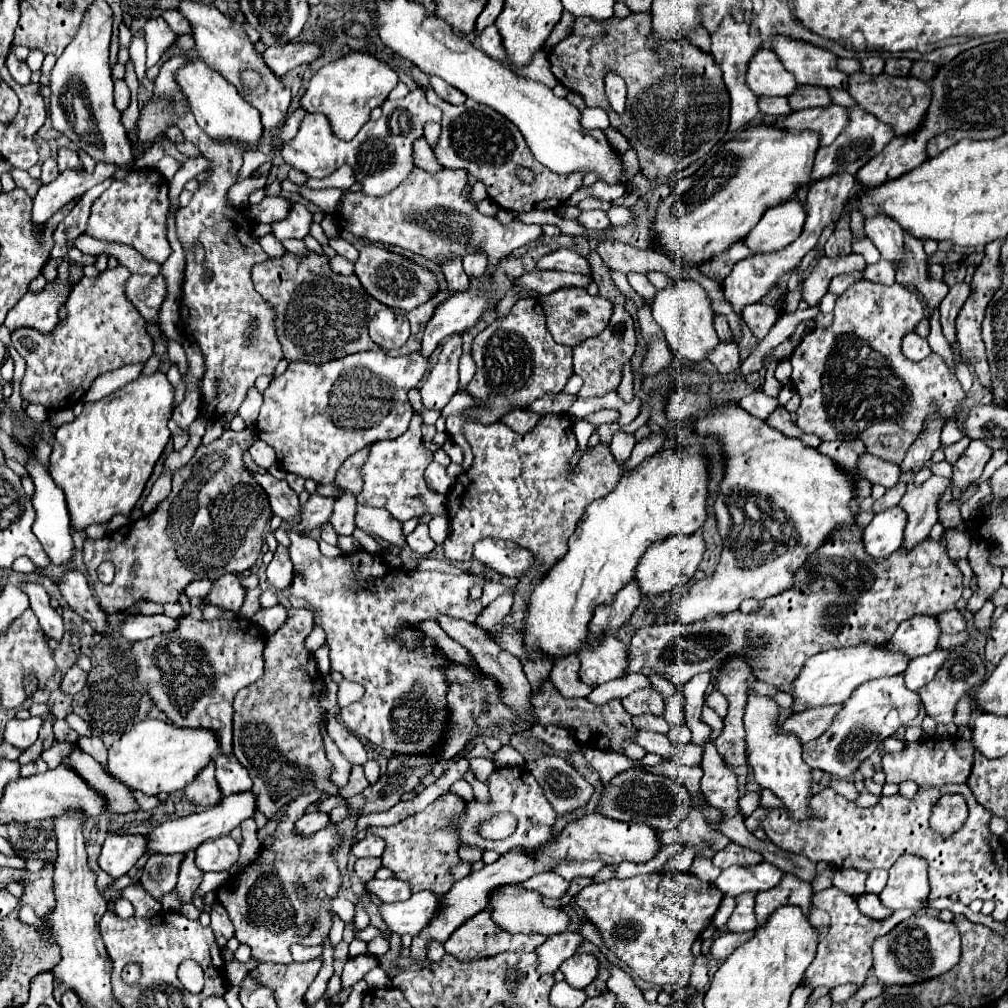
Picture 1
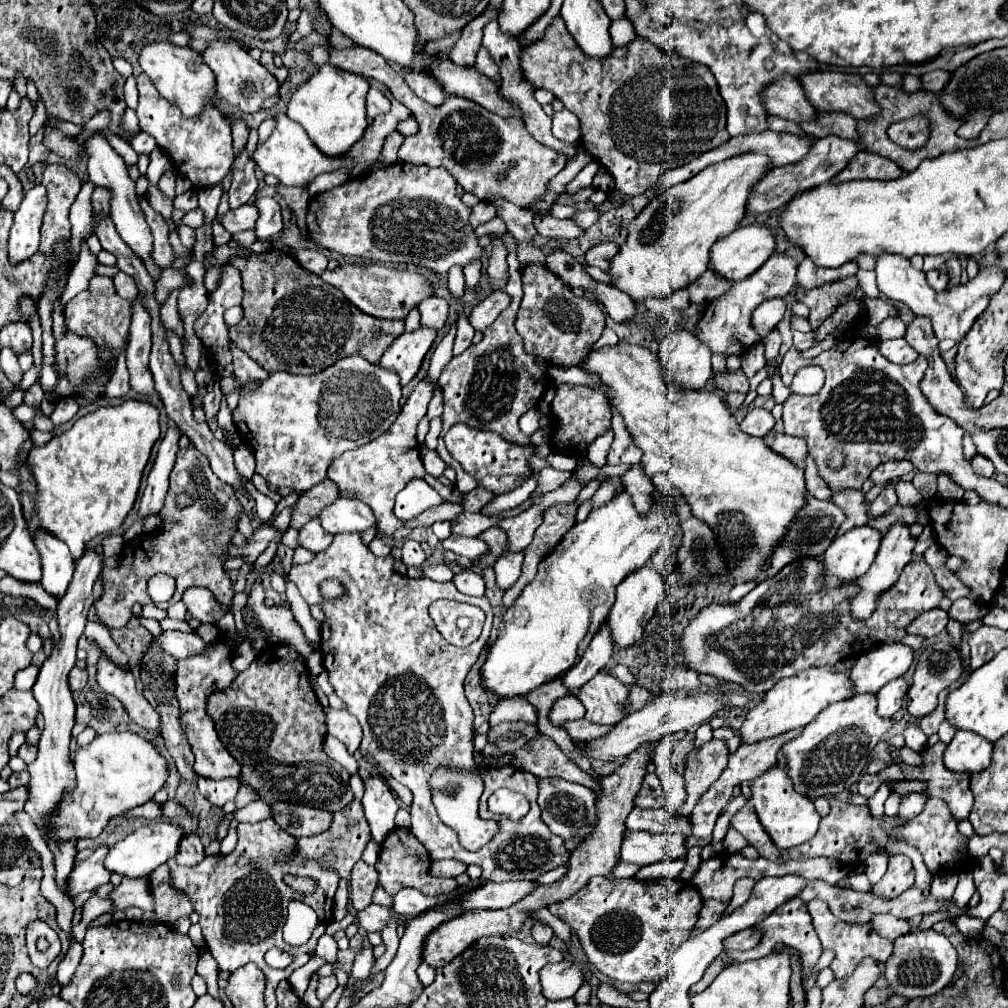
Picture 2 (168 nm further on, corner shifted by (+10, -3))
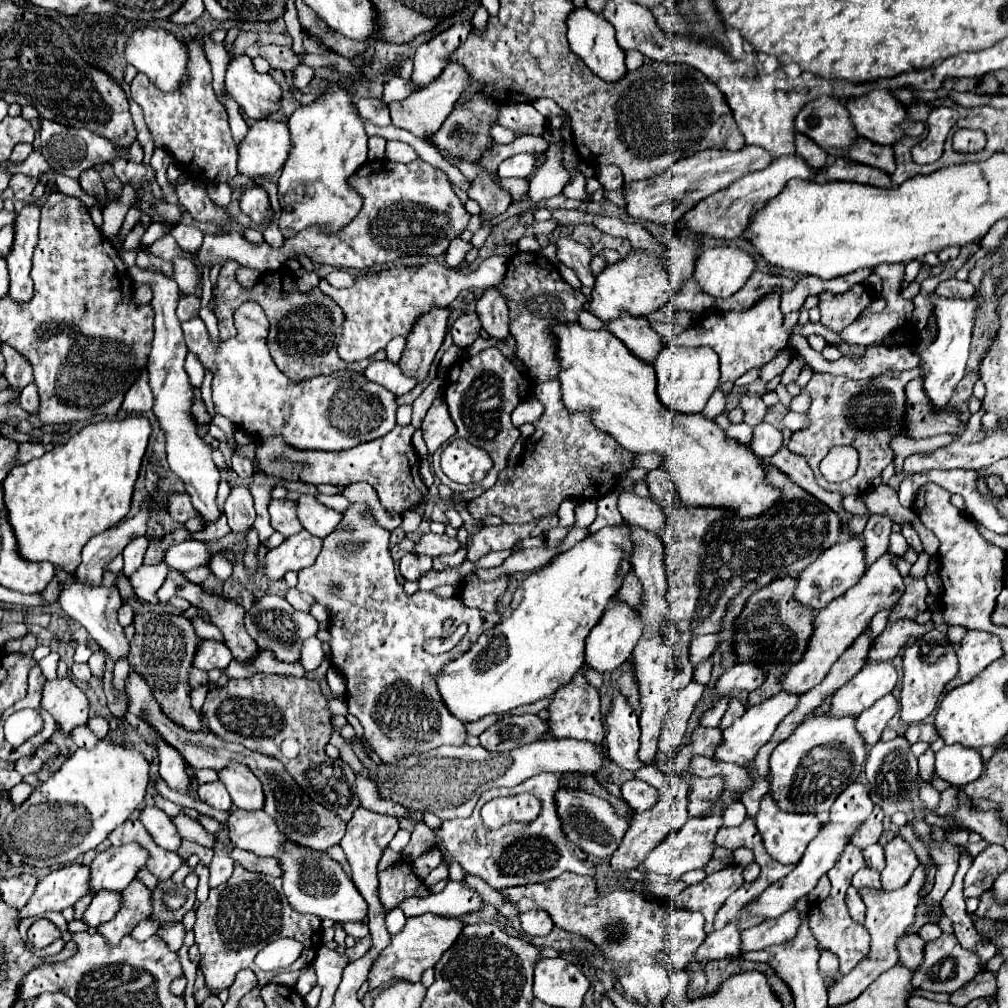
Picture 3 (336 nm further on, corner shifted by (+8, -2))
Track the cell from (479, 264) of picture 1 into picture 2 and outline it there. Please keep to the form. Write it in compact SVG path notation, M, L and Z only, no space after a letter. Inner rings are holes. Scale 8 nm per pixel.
M473 263L471 267L467 265L467 267L463 269L463 275L465 275L465 285L467 285L467 287L475 287L475 285L479 283L479 277L481 277L481 267L479 267L479 263Z

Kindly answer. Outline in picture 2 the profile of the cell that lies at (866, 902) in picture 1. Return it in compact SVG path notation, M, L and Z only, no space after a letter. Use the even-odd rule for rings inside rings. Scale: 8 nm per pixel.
M875 915L875 917L869 921L869 925L871 925L875 931L879 931L883 937L891 939L891 941L911 929L911 925L909 925L905 919L899 919L899 917L895 917L895 915Z

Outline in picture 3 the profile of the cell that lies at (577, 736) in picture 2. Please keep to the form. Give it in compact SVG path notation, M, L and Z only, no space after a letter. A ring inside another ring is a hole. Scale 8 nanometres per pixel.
M523 714L523 716L507 716L487 728L479 740L481 746L489 752L503 752L513 750L517 746L529 744L539 740L541 734L549 732L549 722L537 718L535 714Z

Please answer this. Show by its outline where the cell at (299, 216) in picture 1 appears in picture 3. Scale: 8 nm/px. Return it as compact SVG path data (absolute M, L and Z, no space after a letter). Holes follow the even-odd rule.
M253 186L253 188L247 188L241 196L241 202L239 202L241 210L251 216L253 222L257 224L265 224L271 216L271 210L269 210L269 196L267 196L267 190L263 186Z

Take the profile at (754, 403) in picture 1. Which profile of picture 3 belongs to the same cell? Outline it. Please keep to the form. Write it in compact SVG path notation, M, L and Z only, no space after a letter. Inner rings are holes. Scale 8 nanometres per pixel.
M767 422L755 426L755 436L753 436L751 448L759 458L773 456L773 452L777 452L781 448L781 444L783 444L783 434L777 428L773 428Z

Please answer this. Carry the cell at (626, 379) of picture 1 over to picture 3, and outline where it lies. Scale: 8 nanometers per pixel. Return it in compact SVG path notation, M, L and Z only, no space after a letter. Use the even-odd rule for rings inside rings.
M585 308L579 312L579 324L581 324L583 328L603 328L603 326L605 326L601 320L593 318Z

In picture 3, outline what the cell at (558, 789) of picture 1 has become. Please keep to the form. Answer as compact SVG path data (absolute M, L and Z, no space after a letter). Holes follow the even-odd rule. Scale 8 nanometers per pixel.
M559 790L557 792L557 812L559 818L563 822L563 832L565 836L577 844L585 854L593 854L597 858L611 858L611 854L617 850L617 846L621 844L627 828L629 828L629 820L625 820L623 816L619 818L615 808L607 802L601 800L599 796L593 796L585 790Z

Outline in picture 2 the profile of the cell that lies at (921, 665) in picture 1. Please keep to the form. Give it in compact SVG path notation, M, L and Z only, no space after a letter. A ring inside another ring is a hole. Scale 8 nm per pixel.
M897 677L895 681L889 681L883 689L879 689L879 693L877 693L879 715L893 717L901 709L901 703L903 703L907 689L909 689L909 683L905 677Z

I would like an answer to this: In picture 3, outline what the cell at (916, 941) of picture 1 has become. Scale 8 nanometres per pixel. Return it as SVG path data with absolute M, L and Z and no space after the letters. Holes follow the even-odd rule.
M943 934L939 940L929 942L925 946L923 966L913 974L913 986L923 988L923 990L931 990L931 992L953 994L955 990L963 988L967 982L971 982L981 972L983 972L981 958L975 952L961 948L961 944L957 942L957 938L953 934Z

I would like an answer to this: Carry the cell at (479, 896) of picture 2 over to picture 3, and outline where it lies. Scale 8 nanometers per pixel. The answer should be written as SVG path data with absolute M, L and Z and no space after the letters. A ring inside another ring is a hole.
M449 880L439 894L429 894L425 898L419 896L407 898L401 904L401 910L405 912L407 918L427 912L439 916L463 916L479 908L481 908L481 898L473 890L469 890L467 886L455 880Z

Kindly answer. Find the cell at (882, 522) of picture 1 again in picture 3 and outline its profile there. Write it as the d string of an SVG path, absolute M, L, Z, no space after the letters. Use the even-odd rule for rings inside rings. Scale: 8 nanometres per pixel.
M851 536L847 542L835 544L827 548L813 564L797 574L797 588L793 590L793 598L813 610L825 608L831 600L847 592L857 580L865 574L865 554L863 554L863 536Z

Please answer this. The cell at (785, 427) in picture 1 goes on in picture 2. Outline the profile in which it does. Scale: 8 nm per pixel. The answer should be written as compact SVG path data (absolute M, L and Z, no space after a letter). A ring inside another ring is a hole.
M771 429L771 433L767 433L765 441L773 451L791 459L797 467L803 469L803 459L807 455L807 445L805 445L803 439L791 437L791 435L779 435L775 429Z

